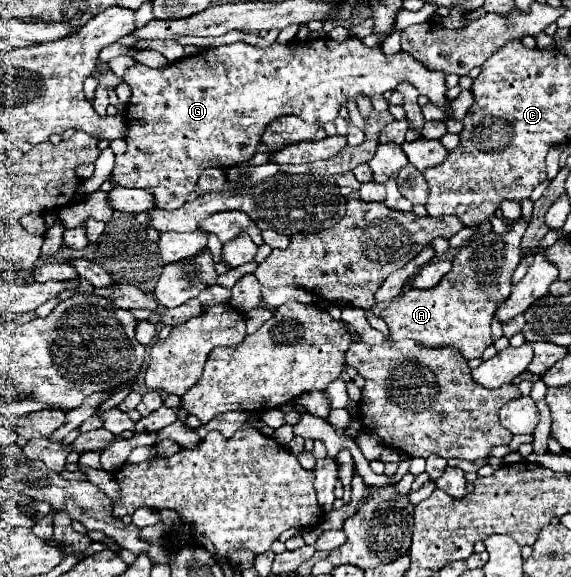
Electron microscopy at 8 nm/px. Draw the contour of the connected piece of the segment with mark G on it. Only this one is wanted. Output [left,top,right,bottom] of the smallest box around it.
[113,36,451,210]

